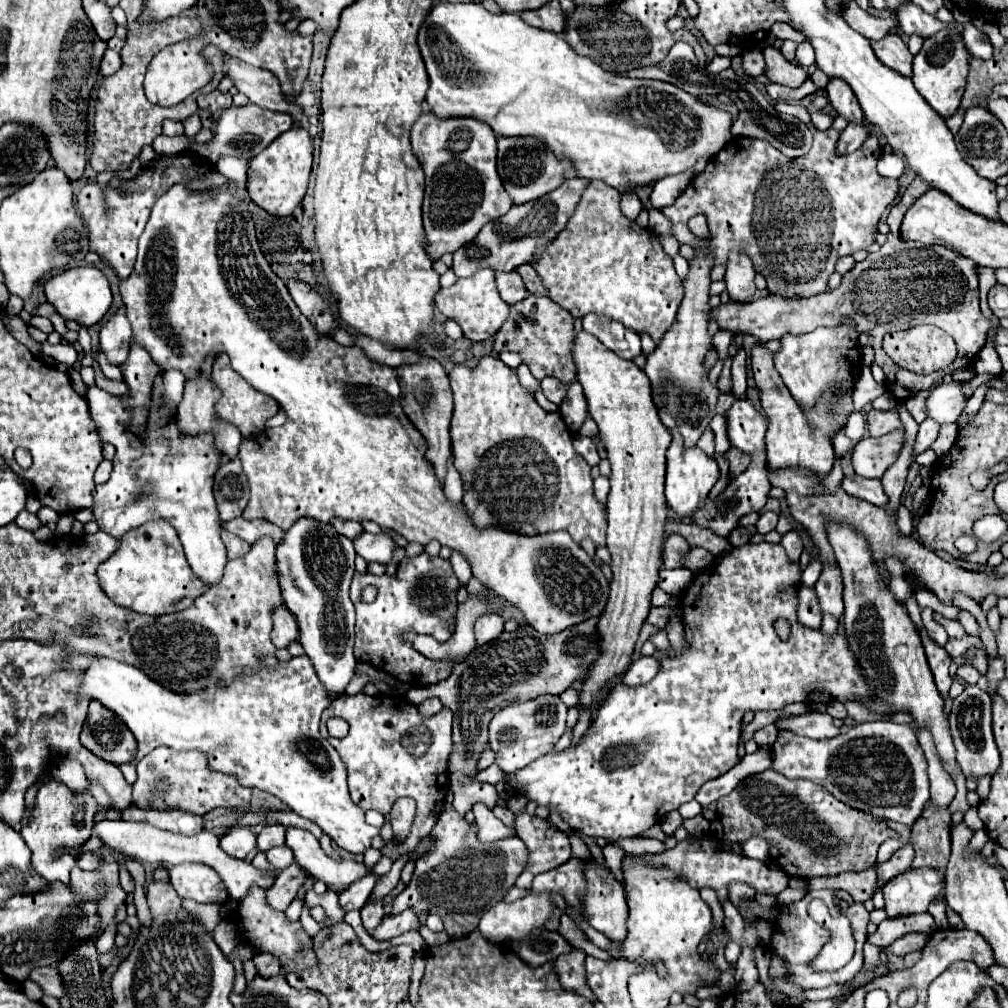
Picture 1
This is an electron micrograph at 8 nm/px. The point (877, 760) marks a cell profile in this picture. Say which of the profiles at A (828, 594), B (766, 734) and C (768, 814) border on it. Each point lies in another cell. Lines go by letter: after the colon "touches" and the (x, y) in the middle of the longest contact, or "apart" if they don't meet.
A: apart
B: touches (774, 740)
C: touches (830, 793)

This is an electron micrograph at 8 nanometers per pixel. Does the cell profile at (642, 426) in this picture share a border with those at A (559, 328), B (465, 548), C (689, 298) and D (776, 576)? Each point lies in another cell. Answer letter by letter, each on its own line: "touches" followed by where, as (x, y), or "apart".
A: touches (573, 357)
B: touches (606, 600)
C: touches (654, 402)
D: touches (606, 697)

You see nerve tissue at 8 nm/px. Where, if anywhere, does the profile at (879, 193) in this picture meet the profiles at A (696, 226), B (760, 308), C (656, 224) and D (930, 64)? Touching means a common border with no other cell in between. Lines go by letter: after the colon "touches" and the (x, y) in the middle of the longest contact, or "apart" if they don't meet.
A: touches (707, 226)
B: touches (797, 296)
C: touches (667, 218)
D: apart

